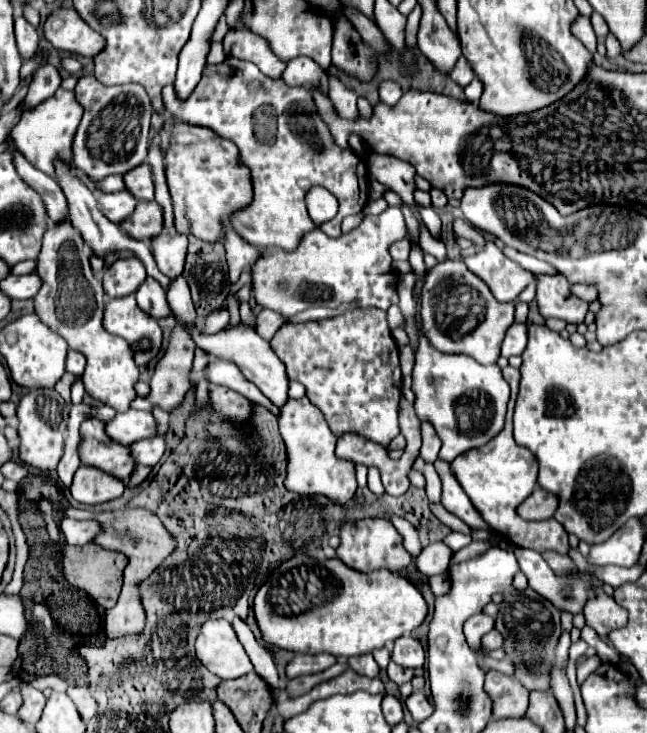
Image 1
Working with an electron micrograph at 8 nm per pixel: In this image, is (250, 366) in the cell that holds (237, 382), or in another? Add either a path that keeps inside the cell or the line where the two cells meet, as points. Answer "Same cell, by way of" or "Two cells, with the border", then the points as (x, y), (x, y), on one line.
Two cells, with the border (213, 357), (235, 363), (241, 369), (241, 373), (251, 383), (257, 385), (263, 392), (263, 395), (266, 395), (280, 408)

